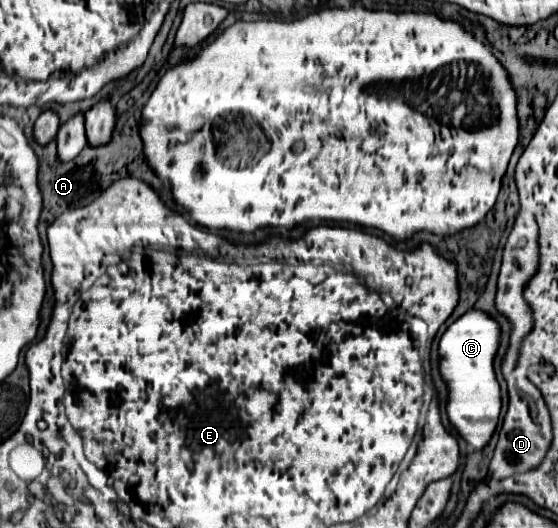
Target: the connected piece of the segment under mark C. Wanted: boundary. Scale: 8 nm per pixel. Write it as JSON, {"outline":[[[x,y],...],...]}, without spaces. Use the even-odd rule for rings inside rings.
{"outline":[[[472,309],[454,321],[440,339],[440,373],[448,381],[448,419],[474,449],[484,449],[496,431],[502,393],[494,371],[496,351],[500,347],[500,323],[488,313]]]}

